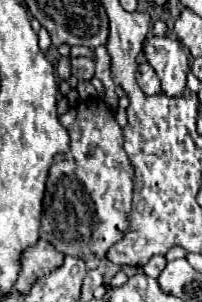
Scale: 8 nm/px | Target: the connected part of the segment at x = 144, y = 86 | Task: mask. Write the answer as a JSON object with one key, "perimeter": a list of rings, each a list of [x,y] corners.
{"perimeter":[[[147,62],[139,64],[137,82],[139,82],[141,90],[143,90],[147,96],[155,96],[155,94],[159,94],[159,92],[161,92],[161,86],[159,86],[159,78],[157,78],[157,74],[153,72],[153,68],[151,68]]]}

